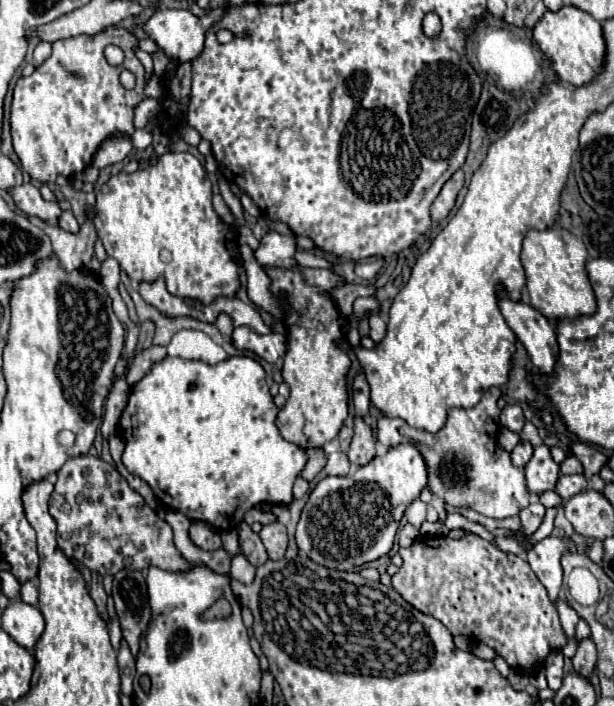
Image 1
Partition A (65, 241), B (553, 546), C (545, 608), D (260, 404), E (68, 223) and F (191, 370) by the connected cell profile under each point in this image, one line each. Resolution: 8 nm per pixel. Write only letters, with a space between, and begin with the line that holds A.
A
B
C
D F
E

